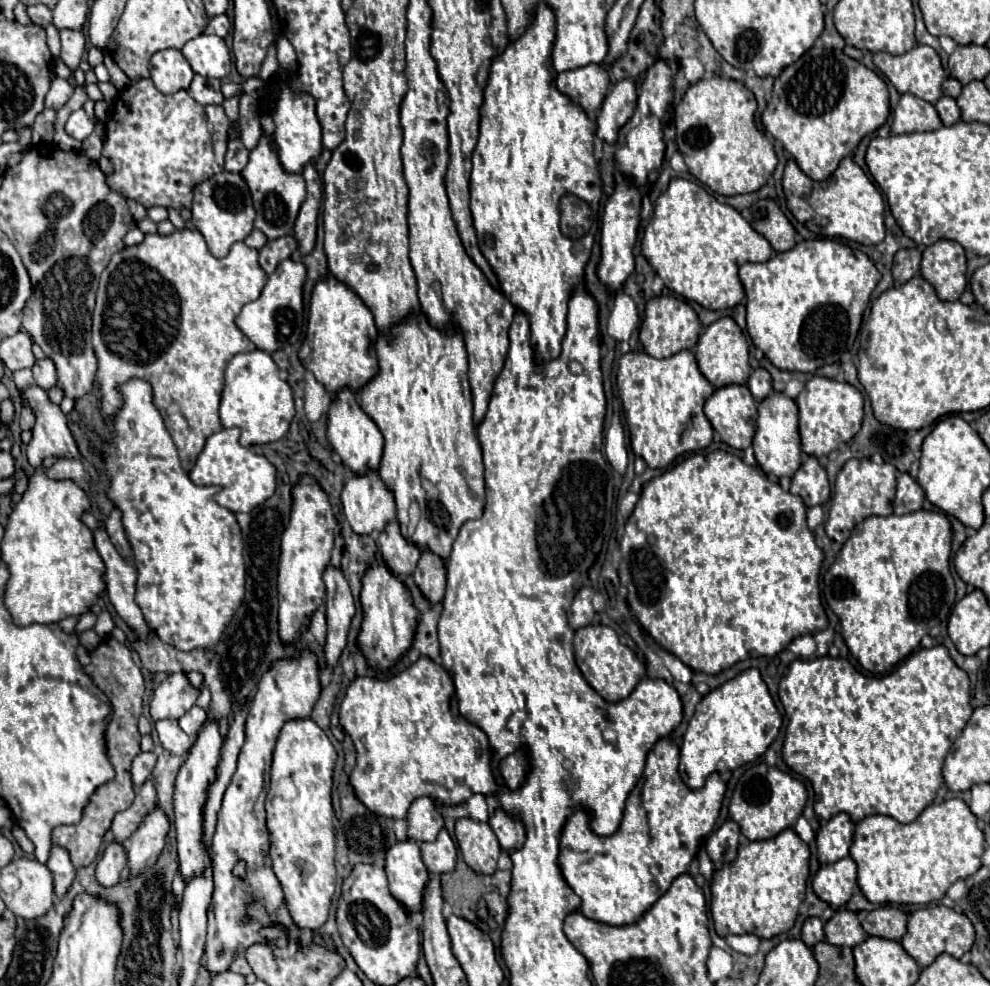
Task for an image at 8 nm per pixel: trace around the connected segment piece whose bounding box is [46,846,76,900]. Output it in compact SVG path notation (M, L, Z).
M52 846L52 854L50 854L50 860L46 866L54 874L54 894L58 900L62 900L76 878L76 868L72 866L68 852L64 852L64 848L56 848L56 846Z

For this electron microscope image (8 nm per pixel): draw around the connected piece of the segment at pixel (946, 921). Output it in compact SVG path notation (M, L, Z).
M930 906L930 908L916 910L910 916L908 932L904 934L900 944L924 968L928 964L932 964L934 958L944 952L954 958L962 958L974 944L974 928L972 928L970 920L960 912L946 908L946 906Z

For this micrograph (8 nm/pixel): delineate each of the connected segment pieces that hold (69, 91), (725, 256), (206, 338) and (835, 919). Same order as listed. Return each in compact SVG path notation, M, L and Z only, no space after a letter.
M54 78L52 80L52 86L50 86L48 94L46 94L46 108L60 110L70 100L72 94L74 94L74 86L68 80Z
M674 178L668 190L656 200L652 220L644 230L642 254L650 262L650 266L656 270L656 274L662 278L668 290L676 292L686 300L694 300L708 310L724 310L724 308L734 308L744 298L744 286L738 278L738 268L746 262L766 262L772 258L774 250L766 242L766 238L760 236L742 218L738 210L734 210L728 204L720 204L696 182Z
M184 228L184 230L174 230L172 234L146 234L144 240L136 246L126 246L124 250L116 252L112 256L112 260L108 262L106 270L102 272L100 276L100 286L98 286L98 292L96 292L96 308L94 308L94 314L92 314L92 344L94 344L94 352L96 352L96 358L98 358L98 382L100 382L100 408L104 414L112 416L116 414L116 410L122 406L122 398L116 390L118 384L126 382L128 378L142 378L146 382L152 384L154 388L154 404L156 408L160 410L162 418L164 418L164 424L170 432L170 436L174 438L174 444L178 448L178 456L180 456L180 462L182 462L182 468L188 472L192 468L192 464L196 462L196 456L200 454L200 448L204 448L204 440L212 434L212 432L218 432L222 428L220 424L220 418L218 418L218 404L220 404L220 394L222 394L222 388L224 388L224 368L228 364L228 360L238 354L238 352L250 352L254 350L256 346L236 328L234 324L234 318L236 314L242 310L244 304L256 300L266 284L266 272L260 268L258 264L258 250L254 248L248 248L244 242L236 242L228 256L224 258L214 258L208 248L206 248L206 242L204 242L204 236L198 232L198 230L190 230L190 228Z
M842 908L836 912L824 926L826 932L826 942L832 946L850 946L854 948L856 944L866 940L866 932L862 930L856 912L850 912Z

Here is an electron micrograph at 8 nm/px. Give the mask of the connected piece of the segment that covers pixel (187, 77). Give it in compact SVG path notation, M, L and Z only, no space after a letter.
M160 50L150 60L150 78L160 92L172 94L188 88L194 72L180 50Z

